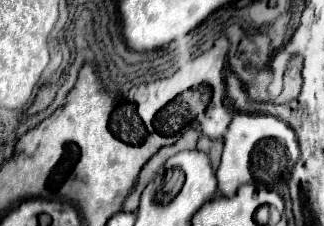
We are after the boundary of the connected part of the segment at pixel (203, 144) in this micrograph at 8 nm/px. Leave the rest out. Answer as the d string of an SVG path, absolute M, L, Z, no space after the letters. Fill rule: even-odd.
M201 135L201 137L199 137L199 141L197 141L197 149L209 155L209 159L211 159L211 167L213 167L213 169L217 169L217 167L219 167L219 159L221 159L223 141L217 141L217 139L209 139L209 137Z

